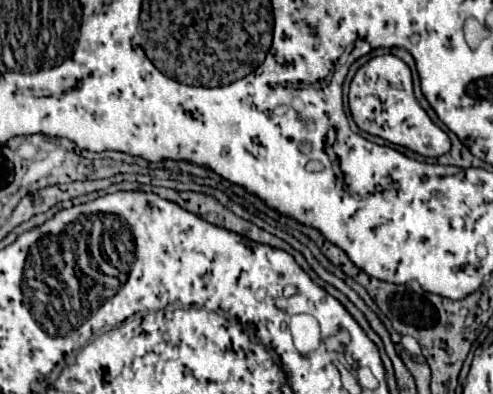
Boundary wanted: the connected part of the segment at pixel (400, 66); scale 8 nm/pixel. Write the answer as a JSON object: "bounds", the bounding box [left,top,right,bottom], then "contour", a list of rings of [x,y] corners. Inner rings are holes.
{"bounds":[350,54,450,156],"contour":[[[384,54],[368,60],[350,82],[350,114],[356,126],[368,134],[380,136],[392,144],[410,148],[422,156],[442,156],[450,150],[450,138],[440,130],[414,98],[412,72],[404,60]]]}

